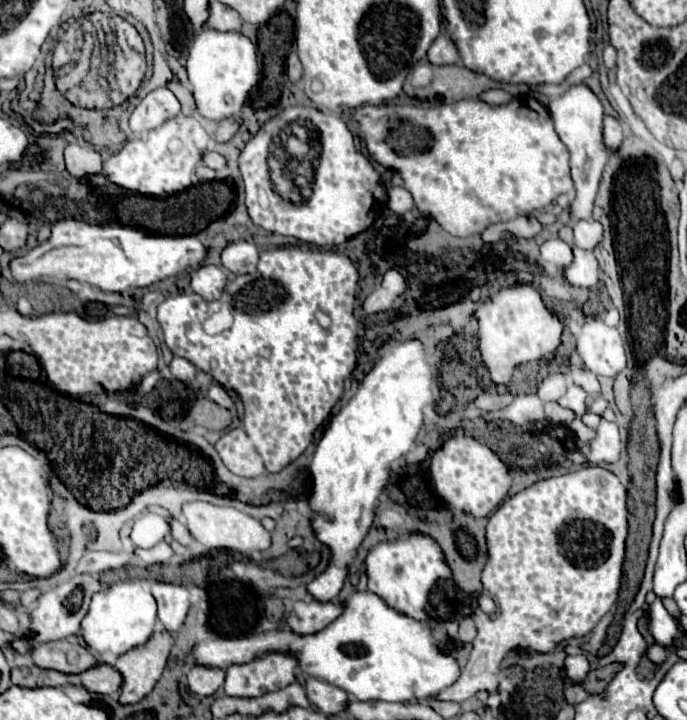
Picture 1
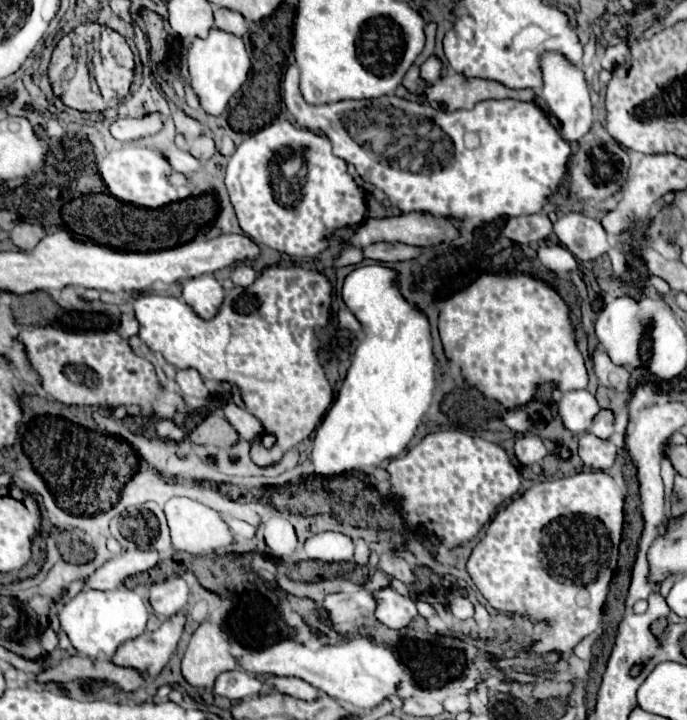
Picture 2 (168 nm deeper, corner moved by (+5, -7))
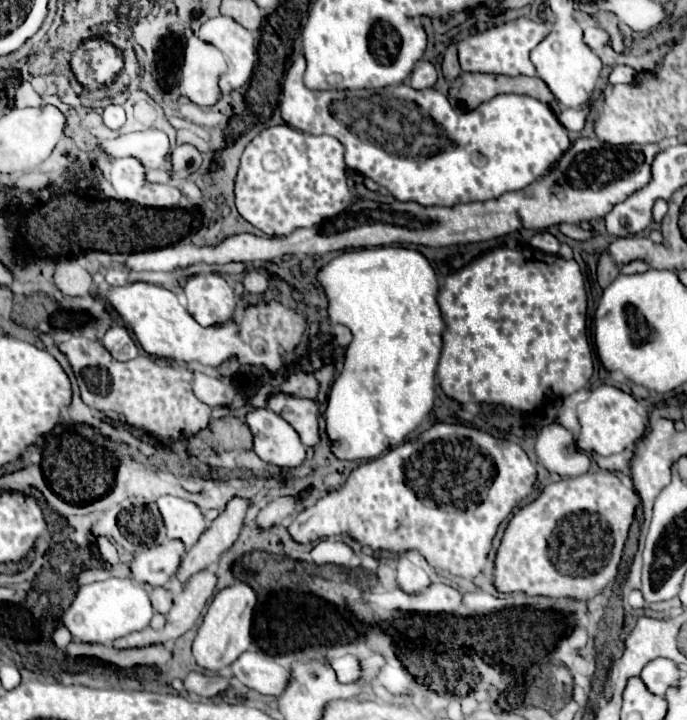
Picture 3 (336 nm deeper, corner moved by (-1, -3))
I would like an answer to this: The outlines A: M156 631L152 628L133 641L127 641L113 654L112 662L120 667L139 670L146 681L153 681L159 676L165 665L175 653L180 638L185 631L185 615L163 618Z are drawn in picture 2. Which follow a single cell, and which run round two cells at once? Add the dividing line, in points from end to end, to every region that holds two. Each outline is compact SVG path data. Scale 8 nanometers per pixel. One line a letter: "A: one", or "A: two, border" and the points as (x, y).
A: one

